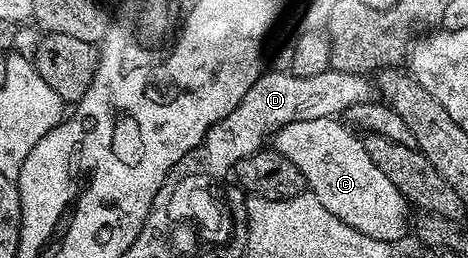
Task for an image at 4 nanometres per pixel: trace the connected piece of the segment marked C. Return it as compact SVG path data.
M322 119L316 121L294 122L280 129L273 137L273 151L280 153L300 174L304 174L307 189L316 198L320 198L320 206L328 210L336 218L340 218L348 226L352 226L360 234L368 234L368 238L395 242L406 232L406 208L408 201L399 188L394 185L392 178L368 158L368 150L361 139L357 140L337 119Z

